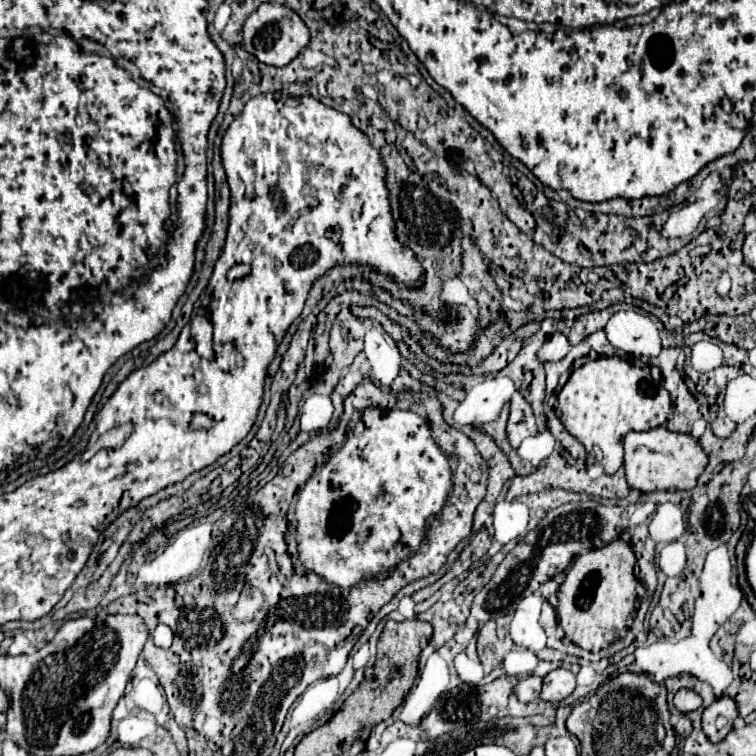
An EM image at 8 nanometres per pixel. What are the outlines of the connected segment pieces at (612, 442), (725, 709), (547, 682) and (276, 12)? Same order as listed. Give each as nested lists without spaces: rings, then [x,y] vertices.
[[[600,356],[574,370],[562,392],[558,394],[560,420],[566,430],[584,444],[586,452],[596,450],[598,462],[606,474],[614,474],[622,466],[622,438],[630,430],[652,430],[662,426],[671,414],[671,396],[652,378],[648,366],[636,366],[620,356]]]
[[[728,696],[714,700],[714,704],[702,714],[702,730],[708,736],[708,740],[714,744],[720,742],[732,730],[732,722],[736,716],[738,710],[734,700],[730,700]]]
[[[558,668],[544,676],[540,698],[546,702],[562,702],[566,696],[574,692],[574,688],[576,688],[574,674],[570,670]]]
[[[260,4],[258,10],[244,24],[244,46],[260,62],[270,66],[286,66],[292,62],[310,42],[310,32],[304,20],[290,8],[282,4]]]

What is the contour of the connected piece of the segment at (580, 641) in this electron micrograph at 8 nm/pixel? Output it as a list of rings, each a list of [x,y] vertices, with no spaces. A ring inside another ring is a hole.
[[[614,540],[608,546],[590,550],[574,560],[566,572],[566,580],[558,590],[556,608],[566,638],[593,653],[598,653],[598,650],[616,640],[616,636],[626,628],[626,620],[634,610],[638,584],[632,574],[634,562],[636,558],[632,548],[622,540]]]

